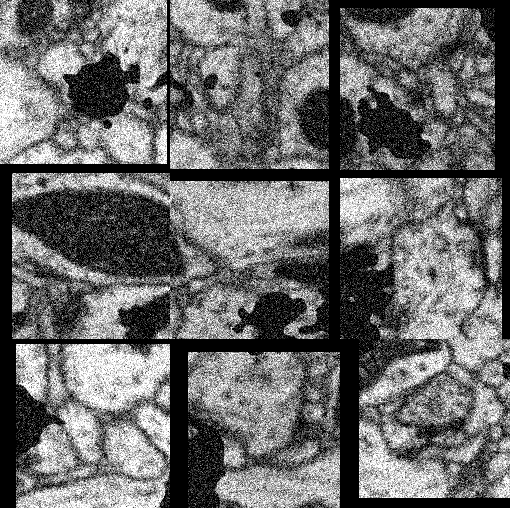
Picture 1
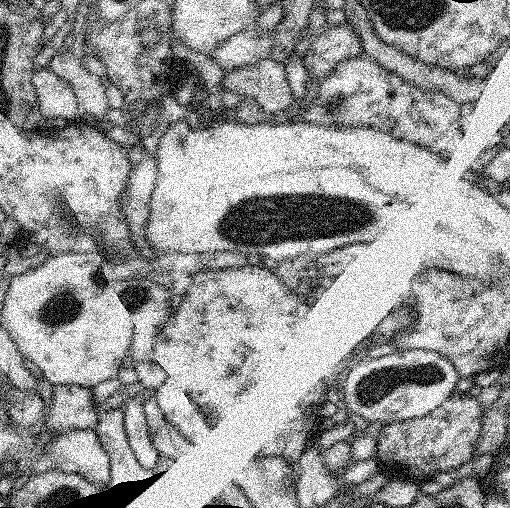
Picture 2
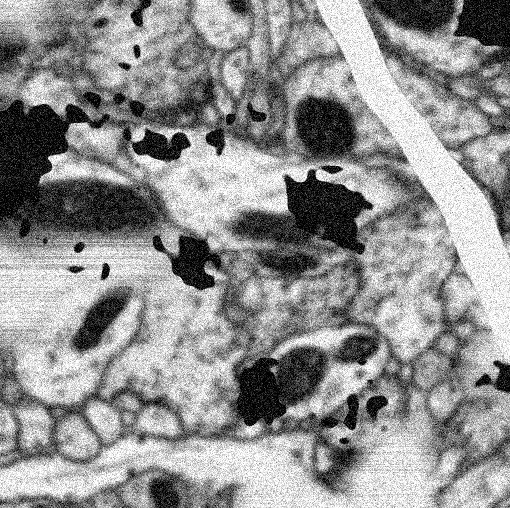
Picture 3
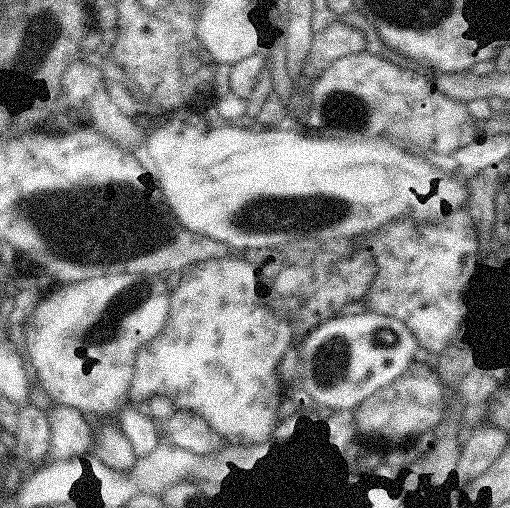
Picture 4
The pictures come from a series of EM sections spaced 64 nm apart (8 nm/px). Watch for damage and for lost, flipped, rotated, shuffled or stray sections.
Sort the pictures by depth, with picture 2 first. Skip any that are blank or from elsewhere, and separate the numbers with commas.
2, 4, 3, 1

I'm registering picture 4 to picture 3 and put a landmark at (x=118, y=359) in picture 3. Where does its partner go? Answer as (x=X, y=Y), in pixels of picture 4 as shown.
(x=143, y=360)

